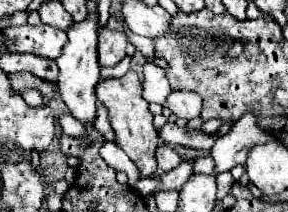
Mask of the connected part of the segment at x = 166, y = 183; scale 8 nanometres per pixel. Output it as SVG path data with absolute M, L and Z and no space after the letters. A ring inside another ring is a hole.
M183 161L177 169L173 169L169 173L161 173L161 181L151 195L155 195L157 191L179 191L183 187L183 183L191 177L191 165L193 165L193 161Z

